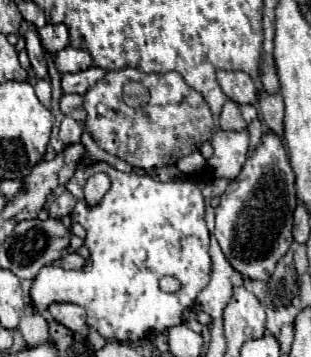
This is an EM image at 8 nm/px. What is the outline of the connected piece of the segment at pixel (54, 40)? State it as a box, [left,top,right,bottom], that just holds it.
[39,24,69,54]

